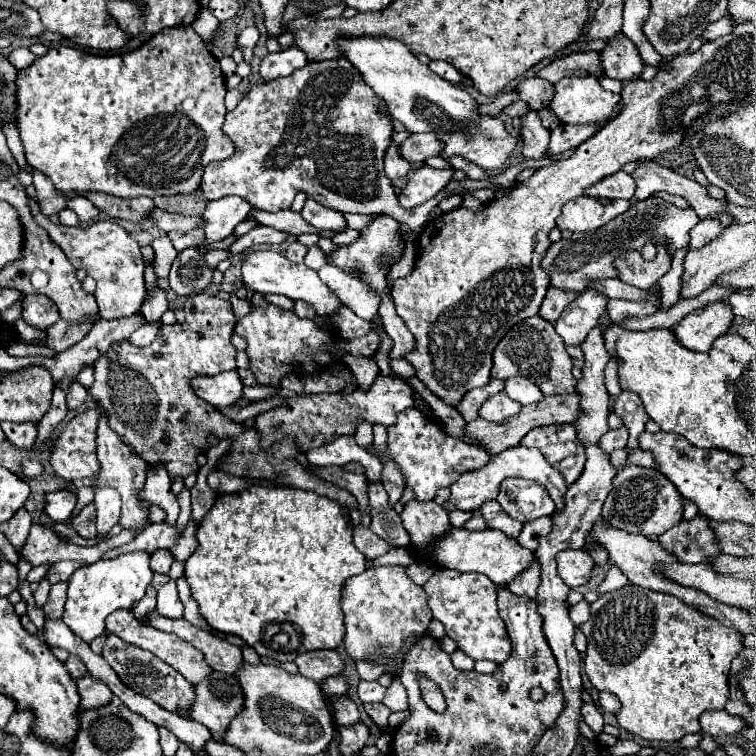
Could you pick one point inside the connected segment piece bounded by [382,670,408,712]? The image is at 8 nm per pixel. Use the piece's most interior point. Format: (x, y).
(395, 699)

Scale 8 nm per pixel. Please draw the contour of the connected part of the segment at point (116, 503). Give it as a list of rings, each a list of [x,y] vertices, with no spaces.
[[[96,488],[96,528],[100,536],[106,536],[120,518],[120,494],[114,488]]]

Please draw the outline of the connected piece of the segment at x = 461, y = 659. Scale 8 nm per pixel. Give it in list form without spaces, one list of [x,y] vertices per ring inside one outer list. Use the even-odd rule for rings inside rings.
[[[454,652],[452,654],[452,664],[458,668],[458,670],[474,670],[474,660],[470,656],[466,656],[464,652]]]

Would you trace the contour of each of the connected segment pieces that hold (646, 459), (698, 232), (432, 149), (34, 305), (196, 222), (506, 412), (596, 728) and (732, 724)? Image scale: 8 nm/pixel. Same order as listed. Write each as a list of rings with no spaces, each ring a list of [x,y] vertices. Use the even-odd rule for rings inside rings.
[[[640,448],[628,452],[628,462],[636,464],[636,466],[646,466],[646,468],[654,468],[654,458],[650,452],[644,452]]]
[[[700,220],[690,232],[690,248],[702,248],[704,244],[720,236],[722,230],[724,226],[718,220]]]
[[[412,134],[400,144],[400,152],[408,162],[424,162],[430,156],[438,156],[444,144],[434,134]]]
[[[32,294],[32,296],[26,296],[22,300],[22,318],[30,326],[40,328],[40,330],[46,330],[60,316],[56,312],[56,304],[52,304],[52,300],[48,300],[48,296]]]
[[[152,208],[150,218],[160,230],[170,232],[170,230],[192,230],[192,228],[202,228],[202,218],[192,218],[192,216],[180,216],[180,214],[170,214],[160,208]]]
[[[498,392],[492,398],[488,398],[486,404],[482,404],[480,408],[480,418],[488,420],[488,422],[504,422],[510,416],[516,416],[520,412],[520,404],[514,402],[512,398],[508,398],[506,392]]]
[[[583,703],[581,713],[586,724],[597,734],[603,732],[604,719],[599,709],[593,703]]]
[[[726,710],[720,712],[704,712],[700,716],[700,726],[702,734],[708,736],[732,736],[744,728],[744,720],[738,716],[730,716]]]

